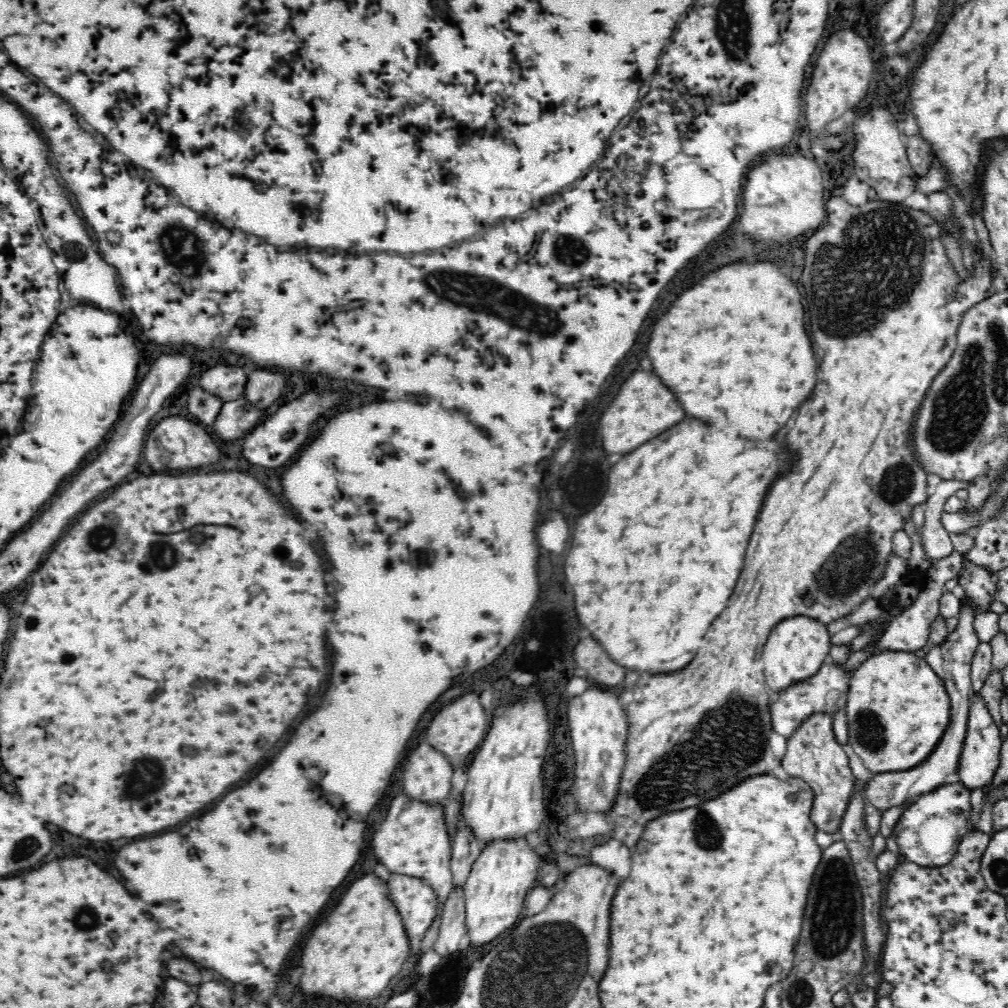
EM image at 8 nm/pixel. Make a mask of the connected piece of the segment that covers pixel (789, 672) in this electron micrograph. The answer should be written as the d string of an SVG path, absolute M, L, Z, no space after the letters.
M796 616L781 620L767 638L762 654L764 662L764 674L770 692L784 690L788 686L800 683L806 678L811 678L823 666L830 653L832 643L826 625L808 616Z

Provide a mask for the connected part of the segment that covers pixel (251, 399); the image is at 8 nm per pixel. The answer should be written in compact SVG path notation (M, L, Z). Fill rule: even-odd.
M254 370L248 374L248 382L244 386L243 396L250 404L256 405L261 411L282 396L284 390L284 374L274 374L268 370Z

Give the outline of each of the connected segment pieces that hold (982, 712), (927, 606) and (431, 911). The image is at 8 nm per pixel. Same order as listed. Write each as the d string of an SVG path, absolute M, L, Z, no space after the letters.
M981 696L971 698L970 716L968 720L968 730L965 741L963 742L960 762L958 762L956 773L959 782L969 791L977 789L988 790L993 786L993 780L1000 764L1001 744L1000 730L993 722L990 712L984 706Z
M955 549L948 556L933 560L933 565L925 570L927 580L918 598L909 609L901 612L895 619L892 619L890 624L885 628L883 635L877 642L878 652L903 651L906 653L914 653L926 646L930 628L932 628L932 622L939 616L939 600L946 592L946 582L960 575L960 571L964 568L963 560L964 553Z
M392 874L390 880L388 880L388 890L390 890L390 898L392 898L394 906L402 914L404 926L406 926L406 934L408 934L411 944L411 955L397 974L398 978L394 978L390 982L390 986L394 986L395 994L400 994L407 987L410 972L412 972L413 967L418 962L418 955L421 950L420 943L424 940L424 935L432 926L434 919L440 914L439 900L434 889L429 884L426 884L422 878L411 877L406 874Z

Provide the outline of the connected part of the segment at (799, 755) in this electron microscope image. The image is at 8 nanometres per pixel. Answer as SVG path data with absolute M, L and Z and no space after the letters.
M815 713L794 730L794 734L787 739L781 766L788 776L802 779L813 791L810 818L814 820L817 830L824 832L838 830L842 816L844 816L855 790L855 779L848 767L848 756L834 737L832 714Z

